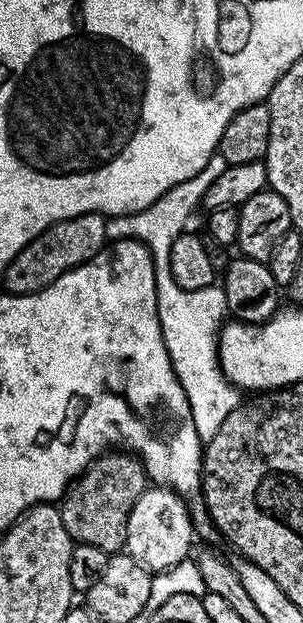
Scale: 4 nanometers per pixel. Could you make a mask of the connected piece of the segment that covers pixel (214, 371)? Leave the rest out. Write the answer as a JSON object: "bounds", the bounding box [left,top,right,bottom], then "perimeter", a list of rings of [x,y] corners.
{"bounds":[105,153,242,444],"perimeter":[[[218,153],[206,161],[206,165],[194,177],[186,177],[182,185],[166,189],[154,205],[146,205],[138,213],[114,215],[105,218],[106,237],[109,241],[117,239],[137,239],[148,246],[152,253],[152,264],[156,270],[156,304],[158,321],[162,325],[162,341],[166,341],[166,353],[174,365],[174,373],[190,401],[190,413],[194,417],[194,429],[198,429],[201,444],[208,444],[218,433],[218,425],[230,417],[230,413],[239,407],[242,395],[224,378],[218,358],[218,332],[226,322],[228,306],[223,286],[213,285],[206,289],[182,289],[170,273],[170,245],[179,235],[185,234],[192,214],[204,202],[204,195],[214,185],[214,177],[222,177],[228,163]]]}

